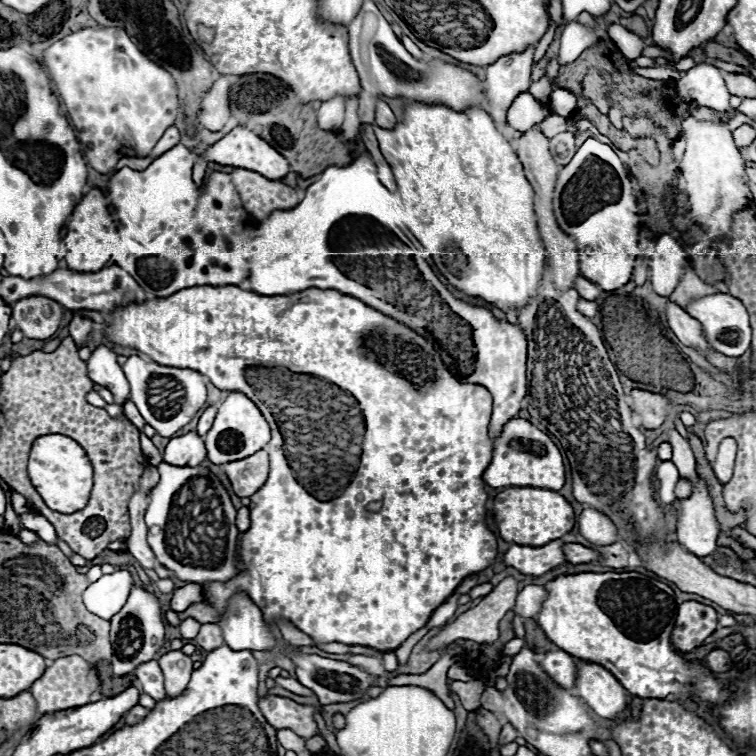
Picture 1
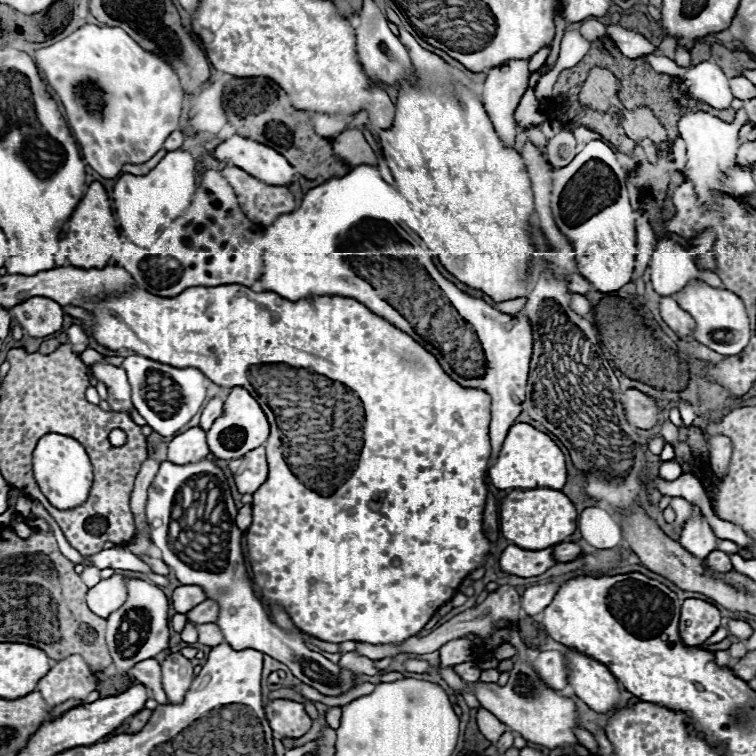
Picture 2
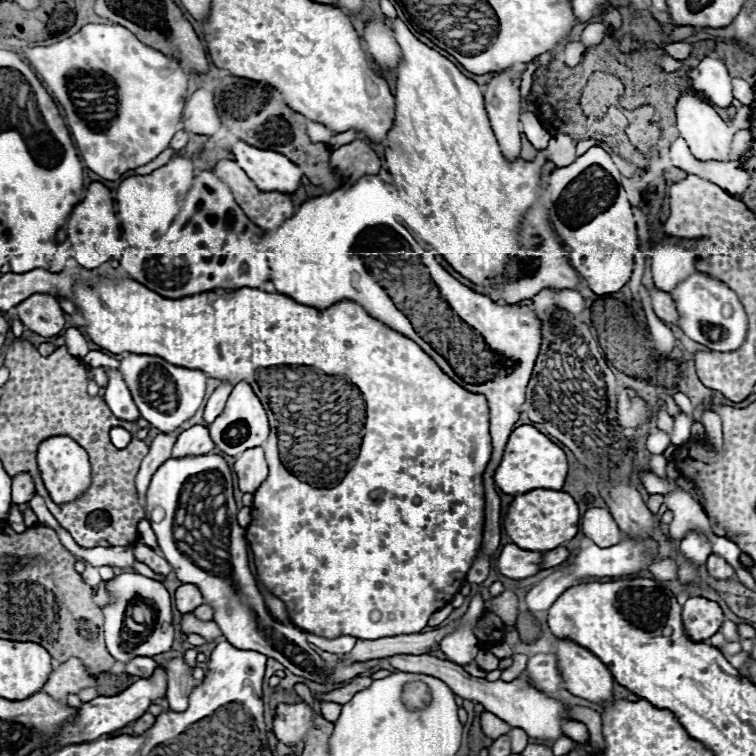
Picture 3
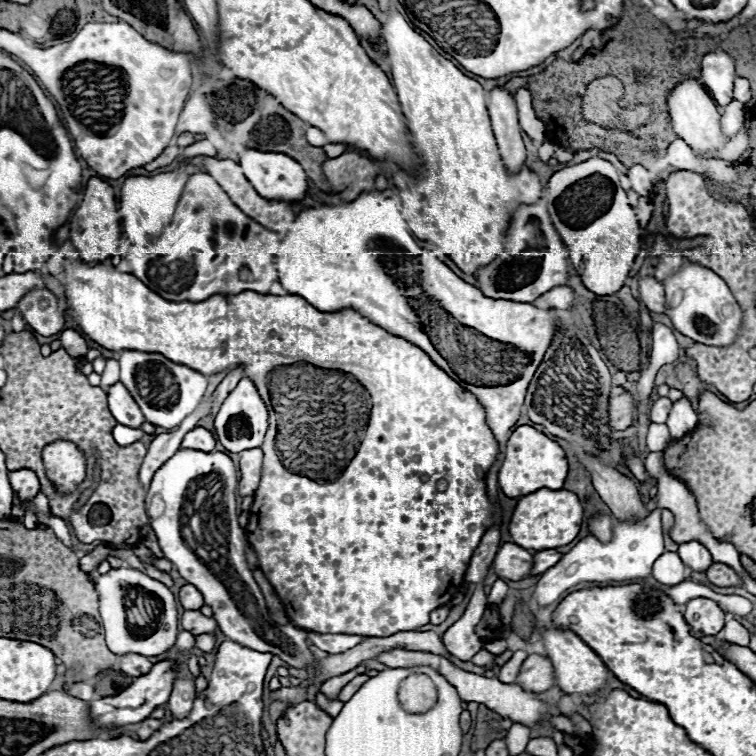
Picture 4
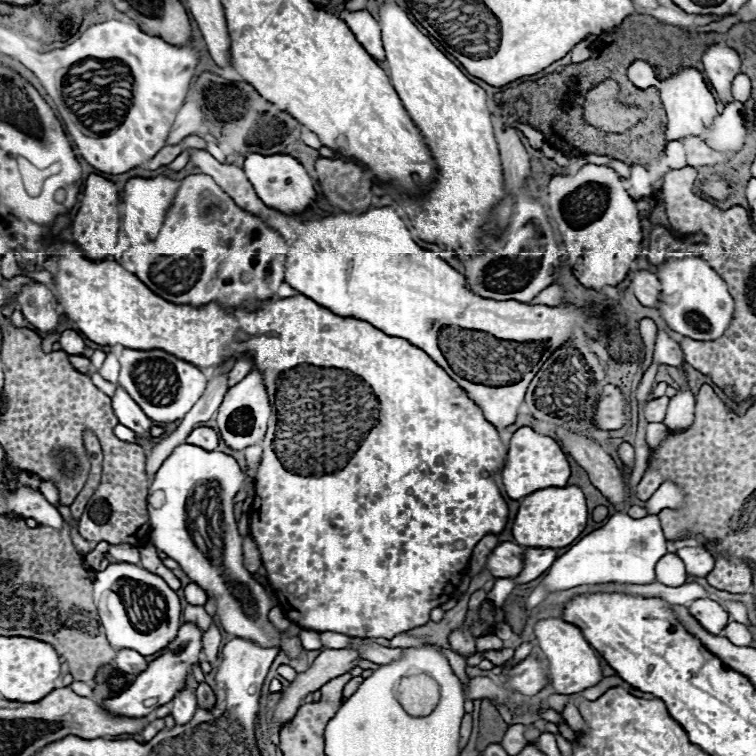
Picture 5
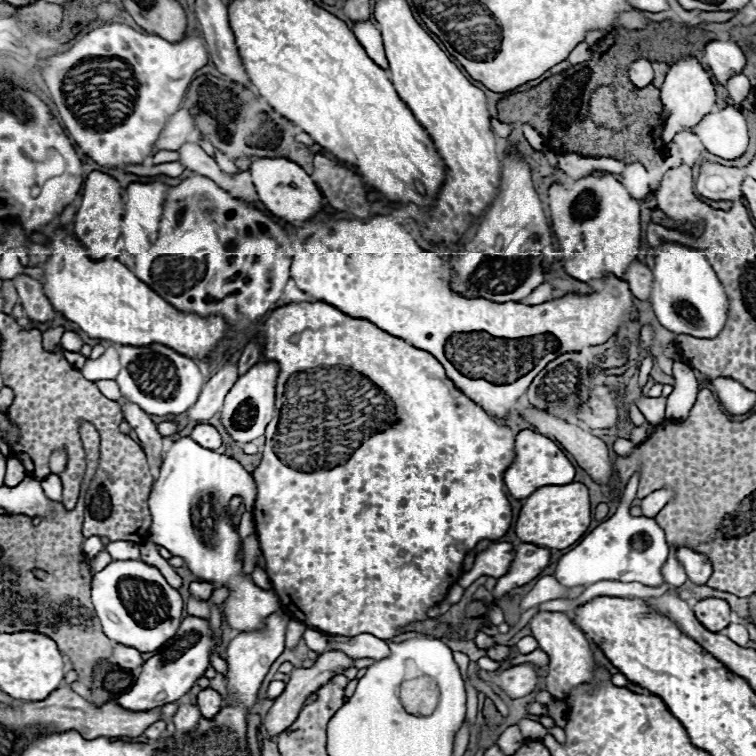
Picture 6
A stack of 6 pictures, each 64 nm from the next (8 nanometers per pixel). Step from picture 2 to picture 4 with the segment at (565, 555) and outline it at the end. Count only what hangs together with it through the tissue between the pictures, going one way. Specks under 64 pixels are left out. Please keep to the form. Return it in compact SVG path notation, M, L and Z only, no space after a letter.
M538 550L534 552L534 564L532 564L532 570L528 576L538 576L542 572L546 572L552 564L556 564L556 560L560 560L560 552L556 550Z

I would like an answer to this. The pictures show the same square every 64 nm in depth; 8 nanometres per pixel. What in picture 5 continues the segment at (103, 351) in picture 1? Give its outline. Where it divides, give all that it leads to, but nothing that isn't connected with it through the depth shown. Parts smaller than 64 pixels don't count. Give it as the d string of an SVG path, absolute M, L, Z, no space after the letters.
M116 390L116 396L112 398L112 408L118 416L118 420L128 426L130 430L136 432L136 436L140 438L152 438L150 428L152 428L152 420L148 420L148 416L142 412L142 408L122 390Z

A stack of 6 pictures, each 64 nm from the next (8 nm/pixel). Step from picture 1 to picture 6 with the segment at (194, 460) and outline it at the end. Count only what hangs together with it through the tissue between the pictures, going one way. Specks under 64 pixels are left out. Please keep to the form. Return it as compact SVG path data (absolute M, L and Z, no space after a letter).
M198 424L192 430L192 440L196 440L200 446L210 448L210 450L218 450L222 446L222 436L220 432L212 426L212 424Z

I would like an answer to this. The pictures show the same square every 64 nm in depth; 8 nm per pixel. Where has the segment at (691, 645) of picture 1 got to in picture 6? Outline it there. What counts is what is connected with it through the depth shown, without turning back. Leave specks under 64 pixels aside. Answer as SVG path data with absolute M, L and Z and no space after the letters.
M704 598L694 606L696 618L712 632L720 632L730 624L730 604L720 598Z

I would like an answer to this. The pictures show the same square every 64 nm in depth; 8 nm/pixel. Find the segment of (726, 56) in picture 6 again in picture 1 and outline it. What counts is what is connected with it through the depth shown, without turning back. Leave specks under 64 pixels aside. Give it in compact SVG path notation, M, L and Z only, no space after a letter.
M698 64L690 68L678 82L676 90L686 102L696 102L698 106L708 106L718 112L730 110L730 92L722 78L720 68L712 64Z

